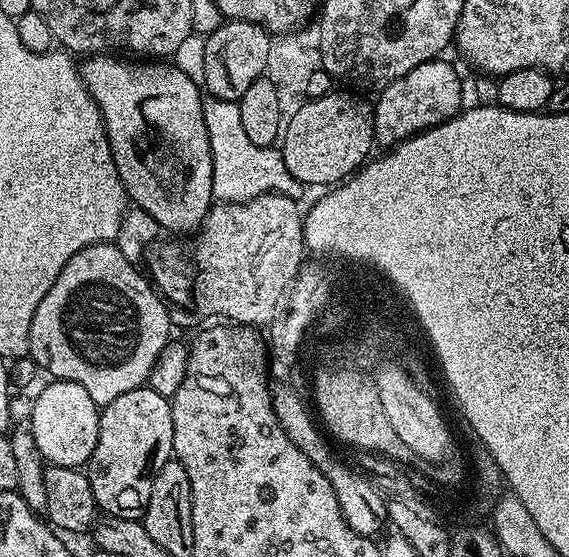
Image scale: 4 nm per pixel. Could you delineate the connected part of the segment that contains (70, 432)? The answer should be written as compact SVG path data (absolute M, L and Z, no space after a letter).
M58 380L48 383L31 406L29 429L39 454L52 466L86 467L93 456L93 448L97 448L100 407L89 400L89 392L85 392L81 384Z

